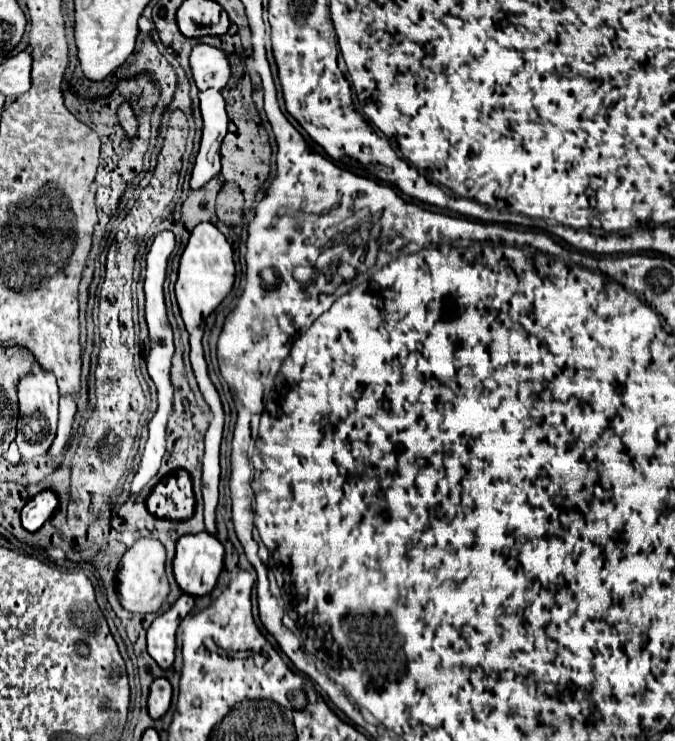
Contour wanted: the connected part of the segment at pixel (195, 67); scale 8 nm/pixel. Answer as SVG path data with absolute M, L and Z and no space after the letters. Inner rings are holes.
M196 45L190 53L190 69L200 91L222 89L230 79L230 63L222 49L210 45Z

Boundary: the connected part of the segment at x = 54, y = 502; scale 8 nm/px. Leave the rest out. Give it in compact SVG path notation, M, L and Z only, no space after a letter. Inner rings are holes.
M44 491L30 499L22 509L22 527L30 533L38 531L58 509L58 497L54 491Z

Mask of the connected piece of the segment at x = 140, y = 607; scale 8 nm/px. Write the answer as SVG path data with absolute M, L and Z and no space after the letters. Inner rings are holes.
M144 537L138 539L120 559L118 567L118 601L120 605L130 611L130 613L156 613L164 599L170 593L170 585L166 581L164 573L164 561L166 561L166 551L164 545L158 539Z

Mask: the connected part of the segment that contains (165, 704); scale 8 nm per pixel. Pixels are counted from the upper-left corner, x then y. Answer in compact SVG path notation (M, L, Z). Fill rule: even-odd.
M160 677L160 679L154 679L152 685L150 685L150 695L148 695L148 715L152 719L160 719L168 707L170 707L170 699L172 699L172 687L170 683Z

